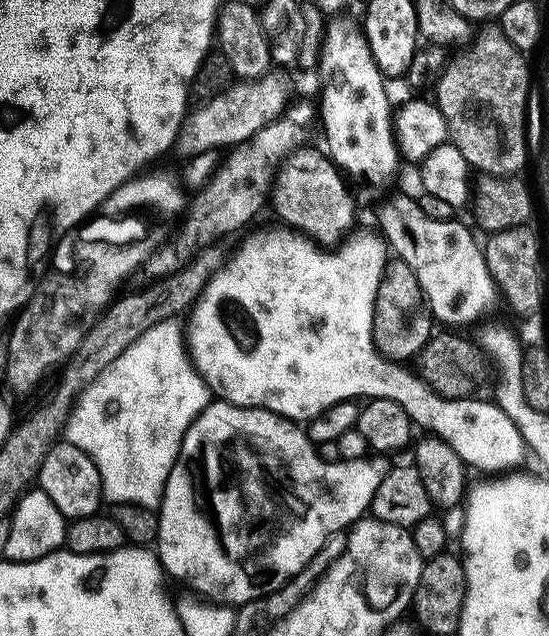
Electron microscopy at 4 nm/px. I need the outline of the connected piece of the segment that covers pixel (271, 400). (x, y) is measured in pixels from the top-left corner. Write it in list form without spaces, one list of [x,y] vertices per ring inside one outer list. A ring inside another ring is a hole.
[[[275,225],[269,231],[256,231],[253,235],[245,234],[244,240],[240,243],[240,248],[233,253],[228,259],[225,267],[217,266],[208,278],[203,291],[197,296],[196,302],[190,308],[192,316],[188,319],[188,327],[186,323],[186,350],[191,358],[193,367],[204,379],[208,385],[208,390],[213,396],[219,397],[223,402],[233,403],[239,407],[265,407],[268,411],[278,413],[282,417],[293,421],[307,421],[314,418],[318,413],[322,413],[330,405],[341,403],[344,399],[353,401],[359,400],[359,395],[364,395],[368,399],[389,399],[390,401],[398,401],[398,405],[402,405],[406,409],[406,413],[411,417],[413,424],[417,428],[429,427],[431,434],[437,439],[444,440],[450,445],[450,449],[454,449],[454,453],[458,453],[460,460],[469,468],[477,467],[480,471],[488,471],[484,473],[498,473],[503,469],[514,469],[526,456],[526,448],[524,446],[524,438],[522,433],[518,433],[518,425],[514,425],[514,421],[510,421],[510,417],[506,417],[506,413],[502,413],[502,409],[496,406],[495,402],[488,401],[483,403],[480,399],[466,399],[467,397],[449,398],[445,397],[441,392],[431,389],[423,380],[415,373],[407,371],[407,366],[401,365],[396,361],[389,361],[377,351],[372,343],[372,310],[376,302],[376,290],[378,289],[378,281],[384,272],[384,263],[356,263],[356,259],[352,255],[348,255],[343,259],[336,252],[336,249],[325,249],[317,240],[287,226]]]

